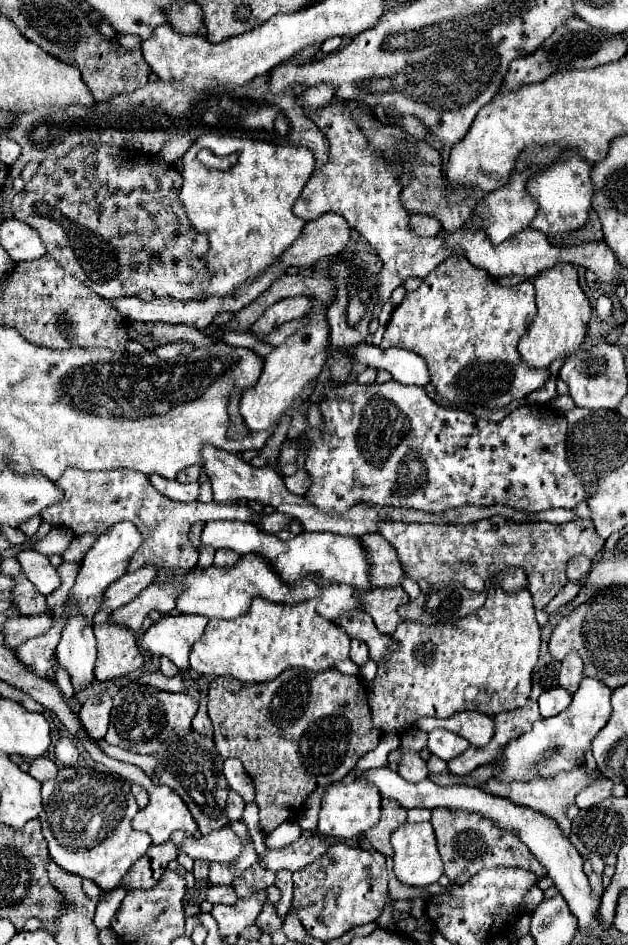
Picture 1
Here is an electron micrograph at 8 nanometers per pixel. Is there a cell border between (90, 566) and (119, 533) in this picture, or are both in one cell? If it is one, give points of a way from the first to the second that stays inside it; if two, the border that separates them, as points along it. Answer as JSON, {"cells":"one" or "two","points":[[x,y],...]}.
{"cells":"one","points":[[114,537]]}

